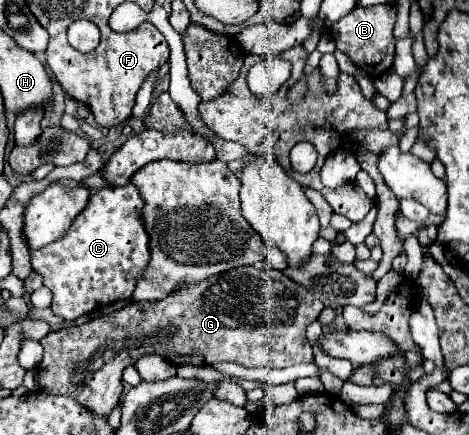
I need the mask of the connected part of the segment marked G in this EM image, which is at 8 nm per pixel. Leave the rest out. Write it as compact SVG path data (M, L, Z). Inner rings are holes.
M254 266L232 268L228 272L210 276L208 280L190 284L184 290L172 292L164 300L134 302L88 324L66 326L58 332L50 332L40 340L44 358L40 368L36 368L38 388L52 395L68 394L96 416L110 416L120 402L122 370L148 354L162 356L176 366L202 366L226 360L248 368L286 368L300 362L312 362L306 328L320 316L322 308L324 304L316 300L310 290L298 286L278 270L260 270Z

